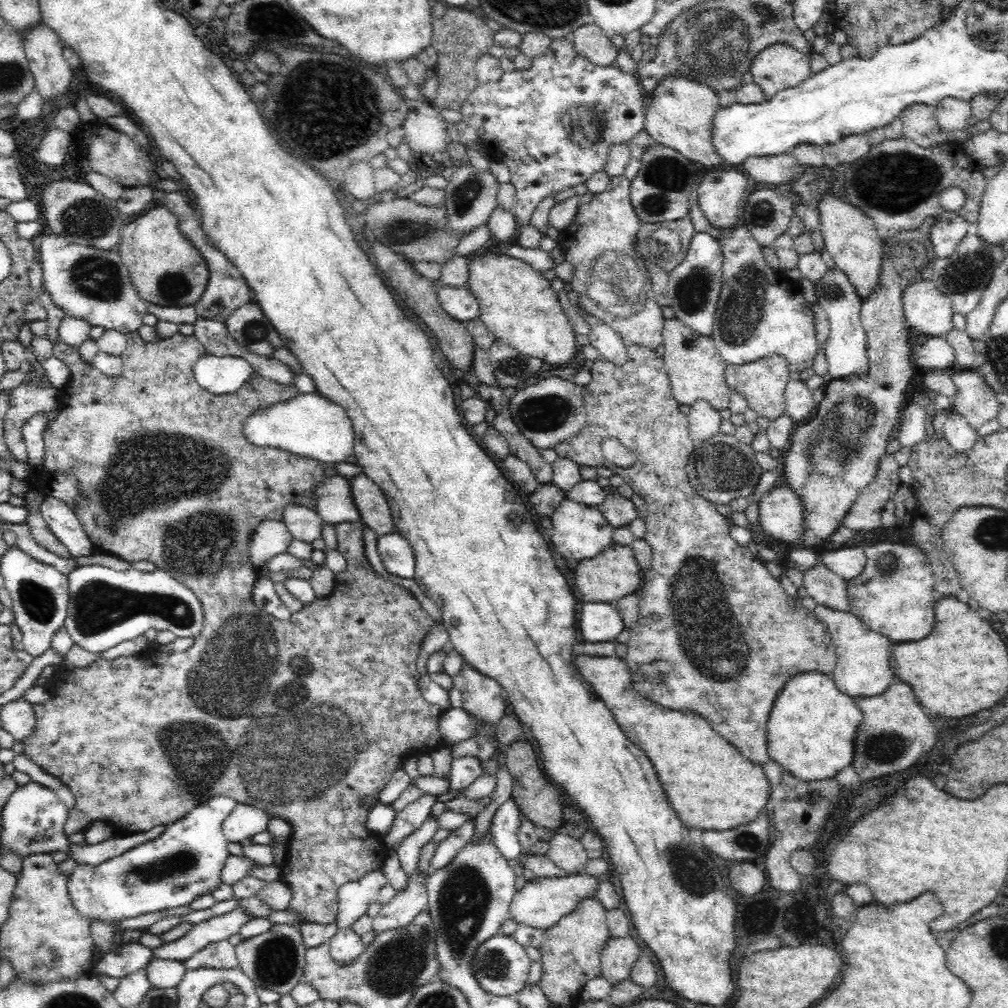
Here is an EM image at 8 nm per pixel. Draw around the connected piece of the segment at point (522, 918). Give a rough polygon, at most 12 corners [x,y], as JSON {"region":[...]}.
{"region":[[536,878],[516,892],[511,918],[547,929],[593,897],[601,878]]}

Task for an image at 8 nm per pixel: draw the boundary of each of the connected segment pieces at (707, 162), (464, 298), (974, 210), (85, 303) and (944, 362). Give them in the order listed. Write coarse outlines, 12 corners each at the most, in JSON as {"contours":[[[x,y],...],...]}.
{"contours":[[[683,76],[656,86],[644,130],[704,168],[713,143],[717,92]],[[467,284],[440,287],[441,307],[458,322],[479,316],[479,305]],[[884,140],[846,200],[886,241],[946,211],[978,224],[987,180],[956,141]],[[48,232],[43,288],[65,316],[124,335],[140,299],[117,249]],[[944,337],[913,348],[914,367],[922,372],[960,370]]]}

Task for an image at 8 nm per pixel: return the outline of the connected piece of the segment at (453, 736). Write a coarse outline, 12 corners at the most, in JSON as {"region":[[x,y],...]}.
{"region":[[464,707],[440,716],[443,744],[474,737],[480,723]]}

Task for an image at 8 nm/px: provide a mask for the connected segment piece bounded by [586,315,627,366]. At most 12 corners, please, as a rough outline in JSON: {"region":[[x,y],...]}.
{"region":[[592,315],[590,343],[614,365],[627,362],[627,347],[614,329]]}

